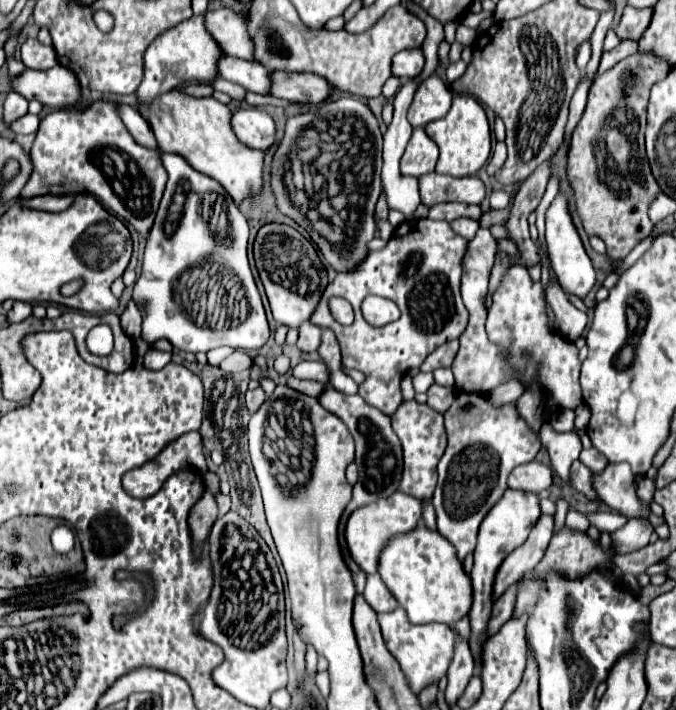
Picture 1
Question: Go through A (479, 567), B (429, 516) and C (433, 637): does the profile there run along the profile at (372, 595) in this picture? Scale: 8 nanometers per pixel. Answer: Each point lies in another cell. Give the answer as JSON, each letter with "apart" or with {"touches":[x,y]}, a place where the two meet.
{"A":"apart","B":"apart","C":{"touches":[387,612]}}

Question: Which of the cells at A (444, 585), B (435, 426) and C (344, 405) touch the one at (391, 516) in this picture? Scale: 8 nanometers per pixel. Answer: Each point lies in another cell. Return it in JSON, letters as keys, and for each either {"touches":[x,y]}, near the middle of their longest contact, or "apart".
{"A":{"touches":[391,537]},"B":{"touches":[409,495]},"C":{"touches":[374,501]}}

